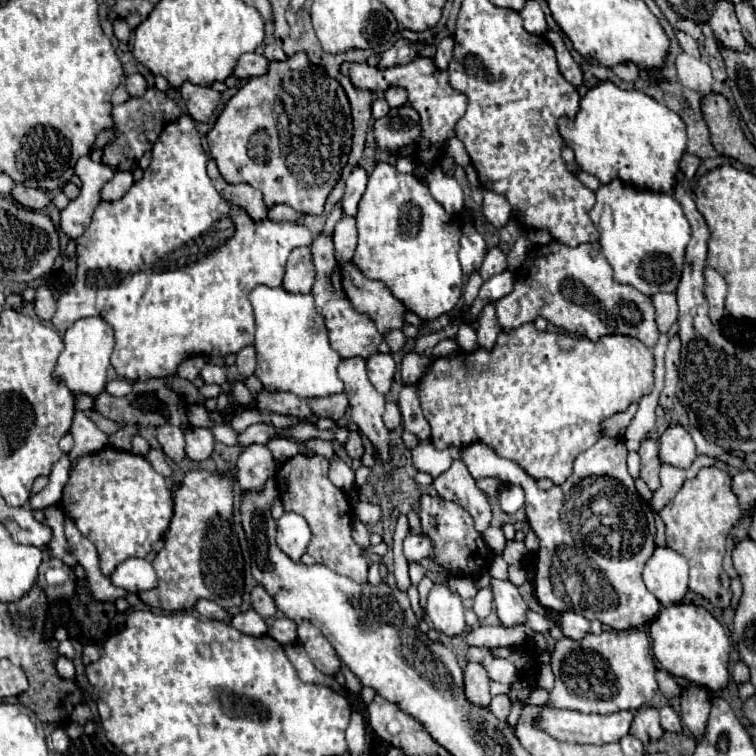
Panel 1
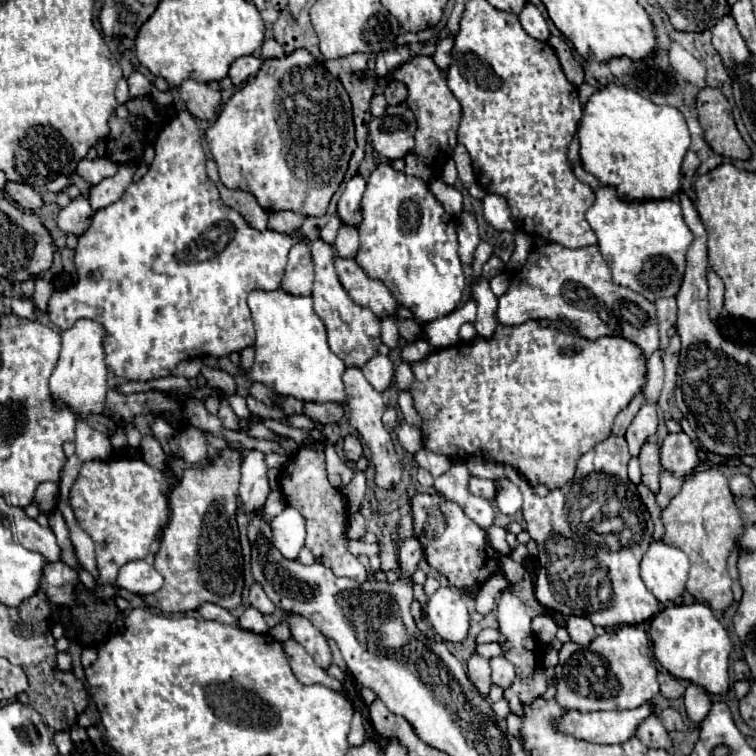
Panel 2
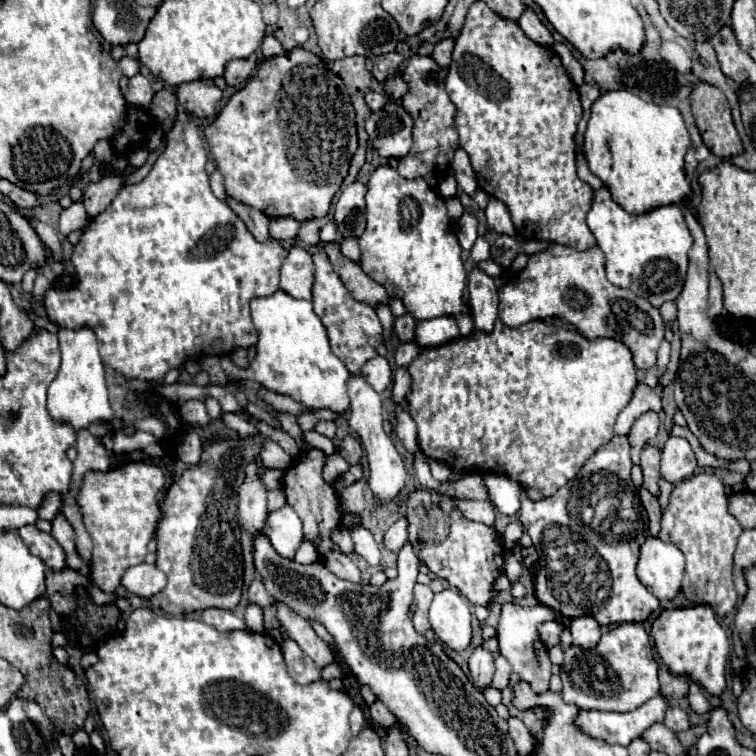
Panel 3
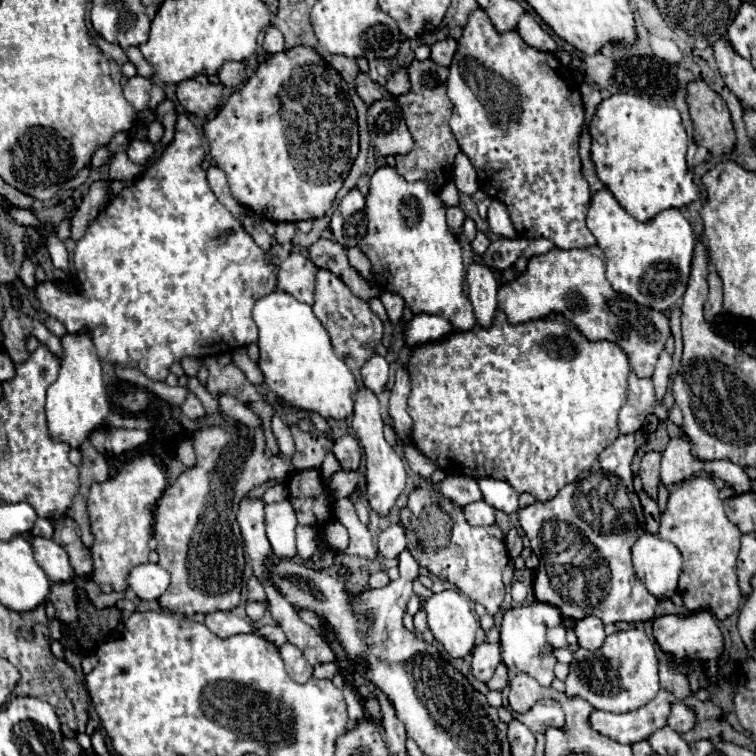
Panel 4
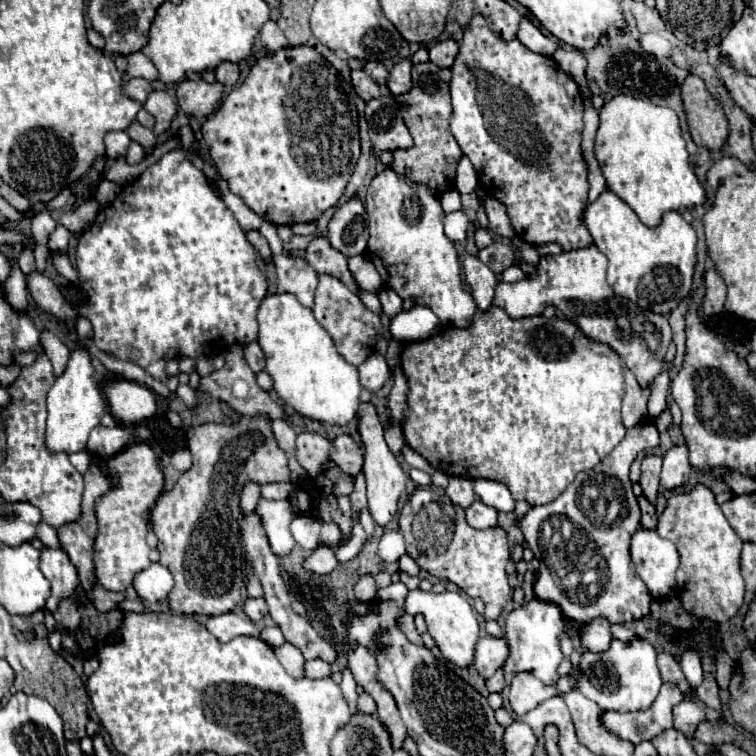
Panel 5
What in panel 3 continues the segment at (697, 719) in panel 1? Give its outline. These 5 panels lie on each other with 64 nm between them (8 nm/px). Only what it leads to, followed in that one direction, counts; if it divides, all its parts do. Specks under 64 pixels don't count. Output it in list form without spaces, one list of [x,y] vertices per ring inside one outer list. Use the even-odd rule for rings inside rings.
[[[690,680],[688,702],[690,702],[692,712],[696,712],[696,714],[704,714],[704,712],[708,712],[708,710],[712,708],[712,706],[710,706],[710,702],[706,700],[706,696],[704,696],[704,690],[702,690],[702,688],[700,688],[700,684],[696,684],[694,680]]]

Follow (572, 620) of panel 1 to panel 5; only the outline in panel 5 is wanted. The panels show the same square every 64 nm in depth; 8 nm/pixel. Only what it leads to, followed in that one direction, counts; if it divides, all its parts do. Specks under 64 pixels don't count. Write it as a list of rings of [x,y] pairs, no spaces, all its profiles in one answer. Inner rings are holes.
[[[594,618],[592,622],[588,622],[580,628],[580,640],[582,640],[582,646],[590,652],[608,650],[608,644],[612,640],[610,622],[604,618]]]

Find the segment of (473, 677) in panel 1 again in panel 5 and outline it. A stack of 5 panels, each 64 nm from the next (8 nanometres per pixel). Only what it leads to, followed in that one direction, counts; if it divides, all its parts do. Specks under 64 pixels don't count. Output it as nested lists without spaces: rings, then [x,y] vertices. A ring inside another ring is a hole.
[[[486,636],[476,644],[474,652],[474,668],[476,672],[488,680],[498,668],[504,666],[504,660],[508,658],[508,644],[504,638],[492,638]]]

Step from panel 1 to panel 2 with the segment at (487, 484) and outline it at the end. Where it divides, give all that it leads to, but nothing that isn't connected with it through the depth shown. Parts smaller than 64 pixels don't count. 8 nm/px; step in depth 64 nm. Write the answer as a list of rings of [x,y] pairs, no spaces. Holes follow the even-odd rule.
[[[470,478],[470,492],[476,492],[476,496],[484,496],[486,500],[492,500],[496,496],[496,484],[492,480],[484,478]]]

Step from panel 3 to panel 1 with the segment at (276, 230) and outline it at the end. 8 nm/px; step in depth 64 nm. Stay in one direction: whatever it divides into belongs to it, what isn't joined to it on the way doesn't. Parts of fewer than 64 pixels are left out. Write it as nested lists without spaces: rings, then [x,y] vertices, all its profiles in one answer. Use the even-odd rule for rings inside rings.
[[[276,204],[268,210],[268,218],[270,220],[298,220],[300,214],[294,208],[286,206],[286,204]]]

